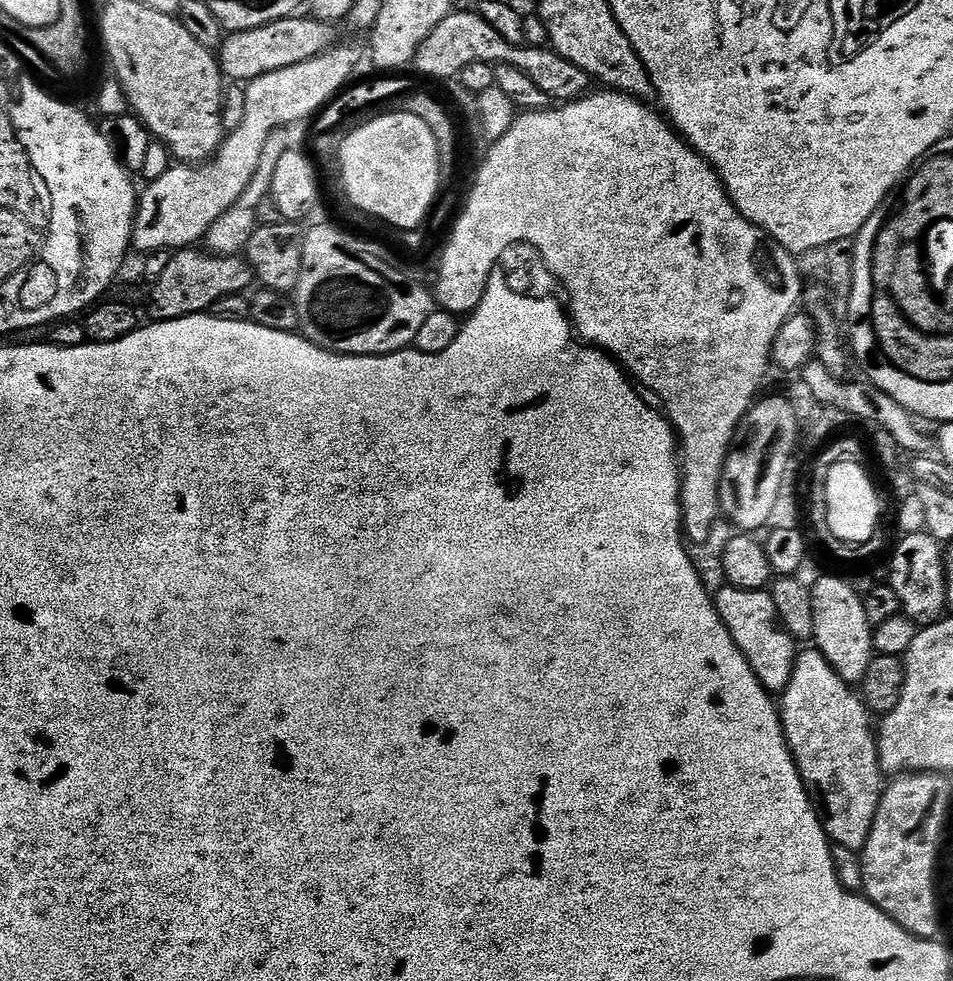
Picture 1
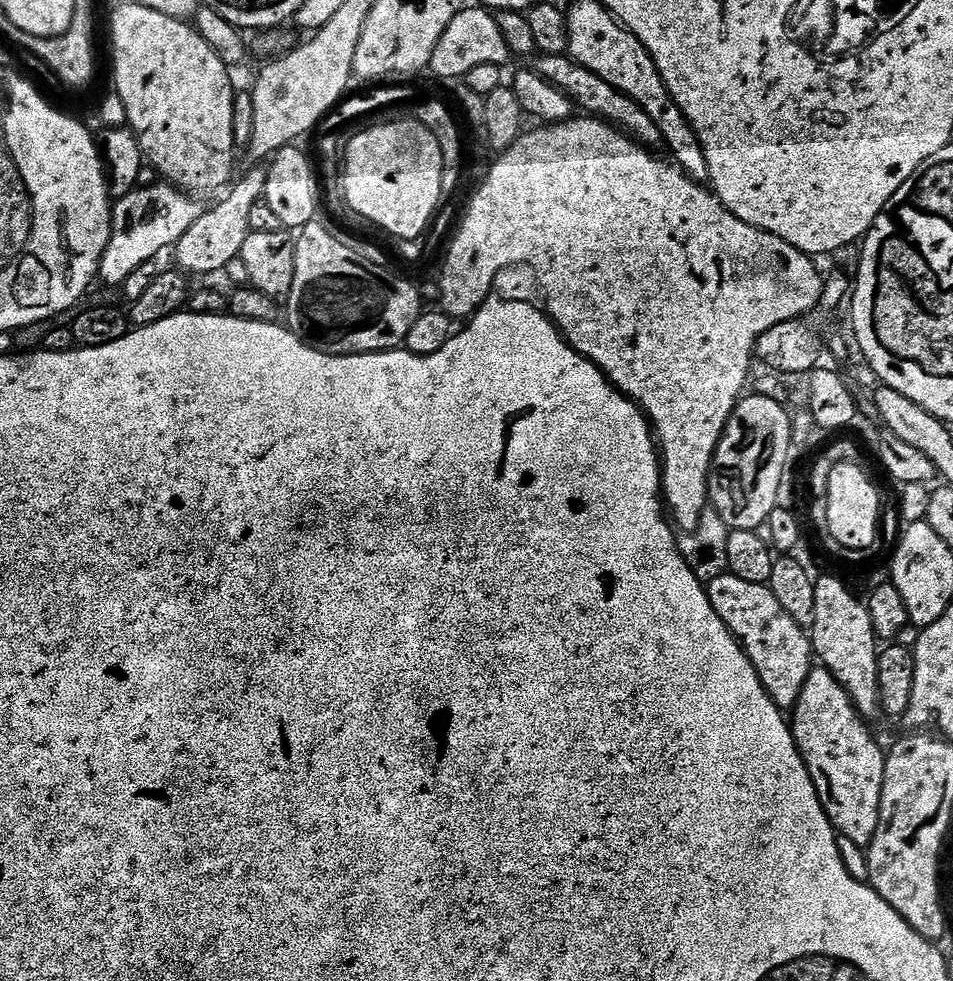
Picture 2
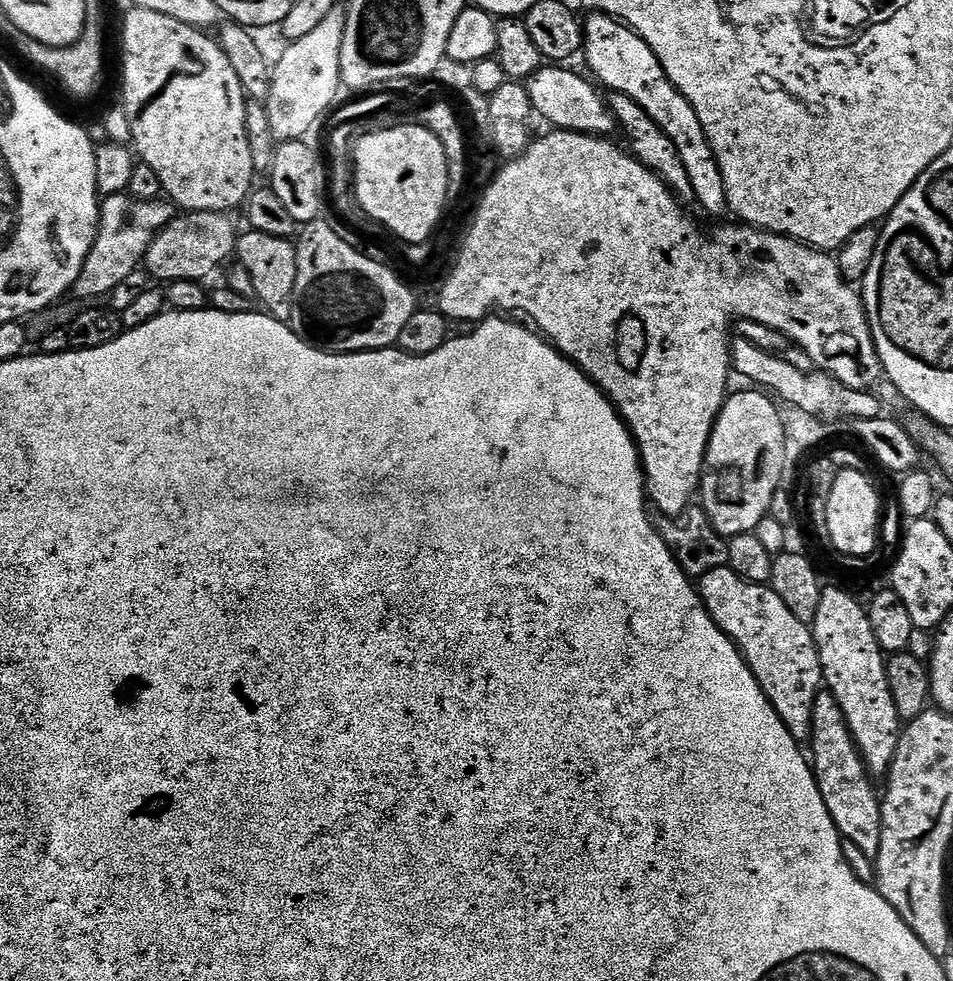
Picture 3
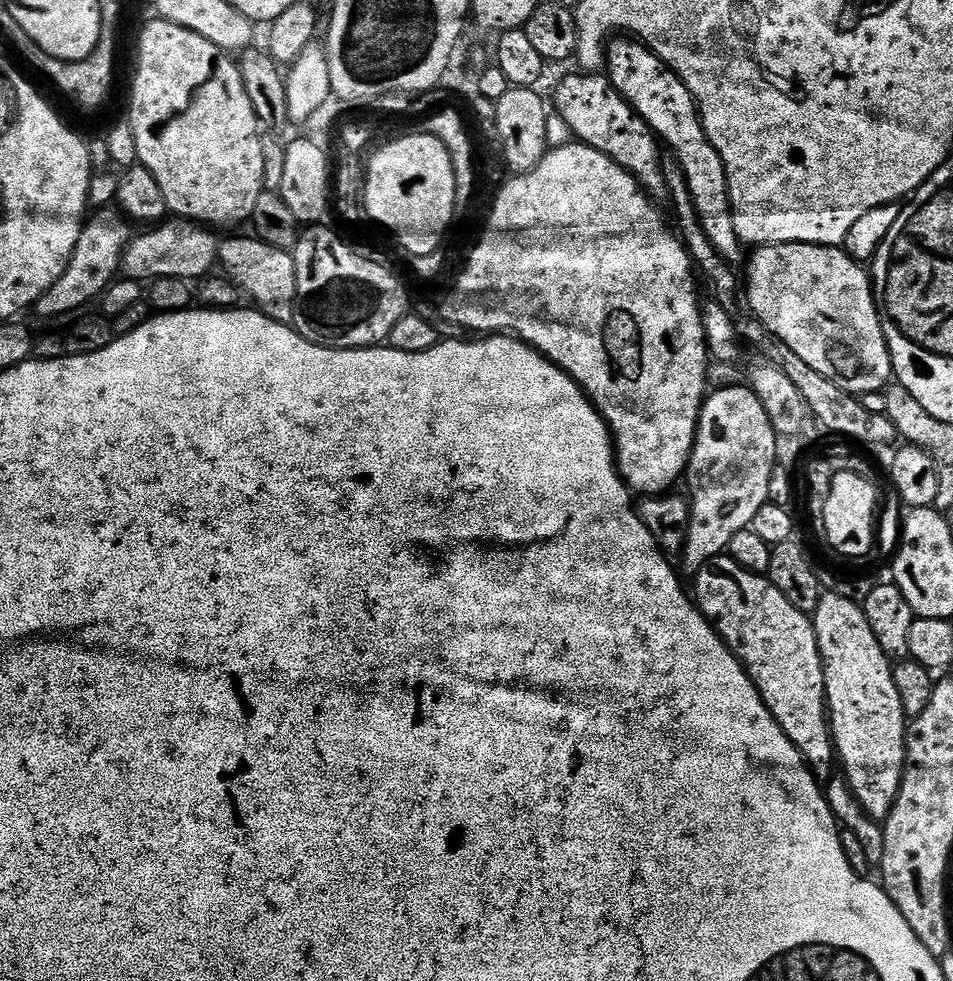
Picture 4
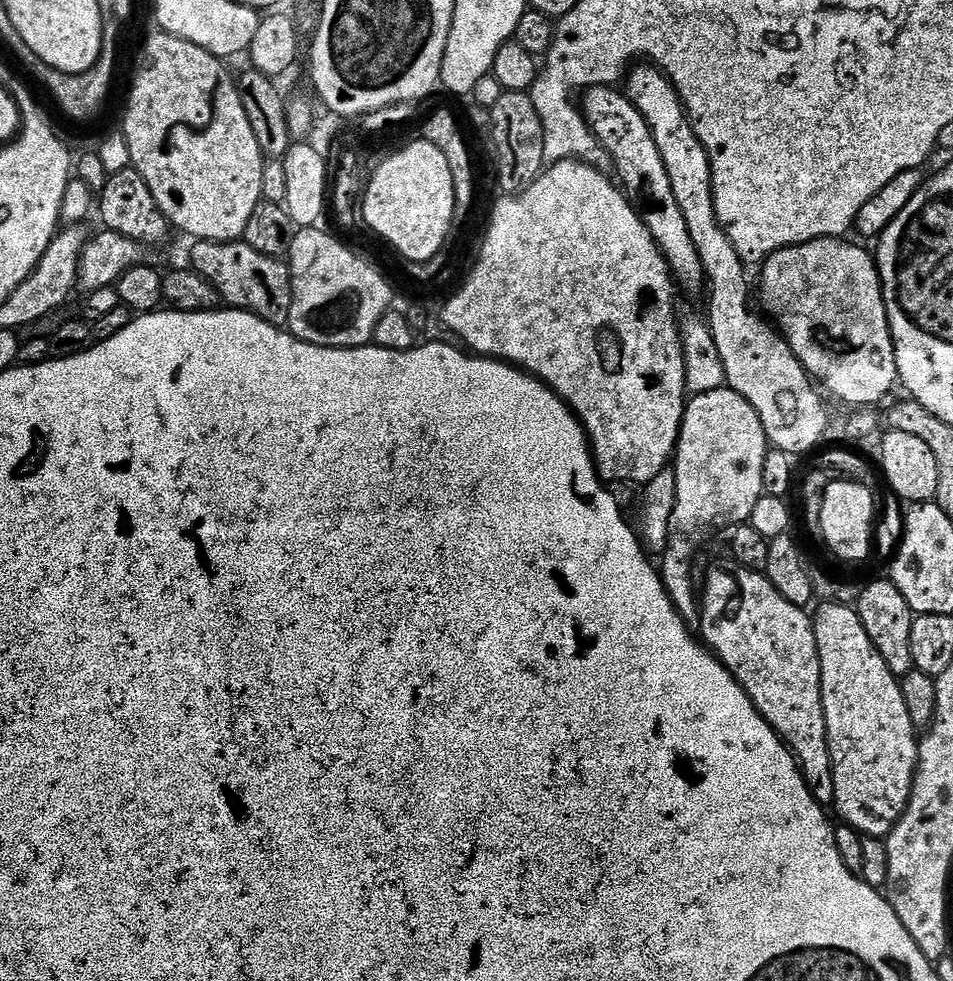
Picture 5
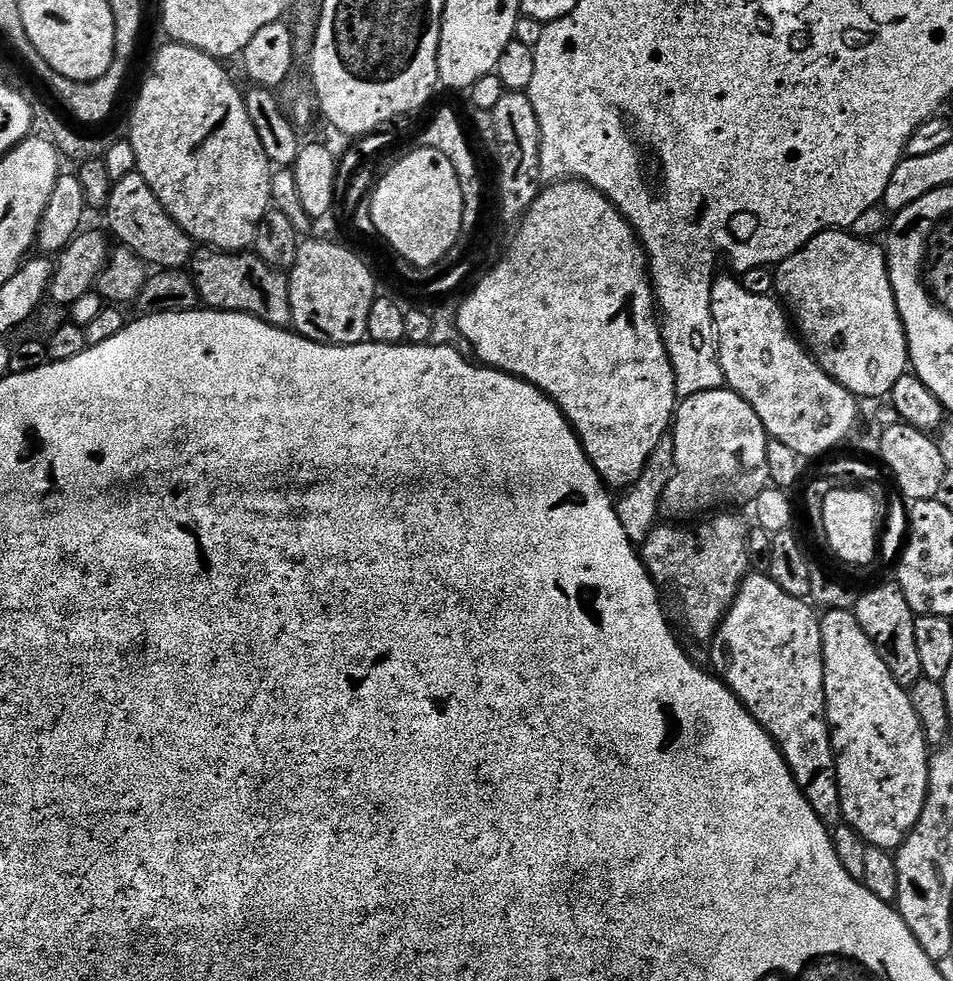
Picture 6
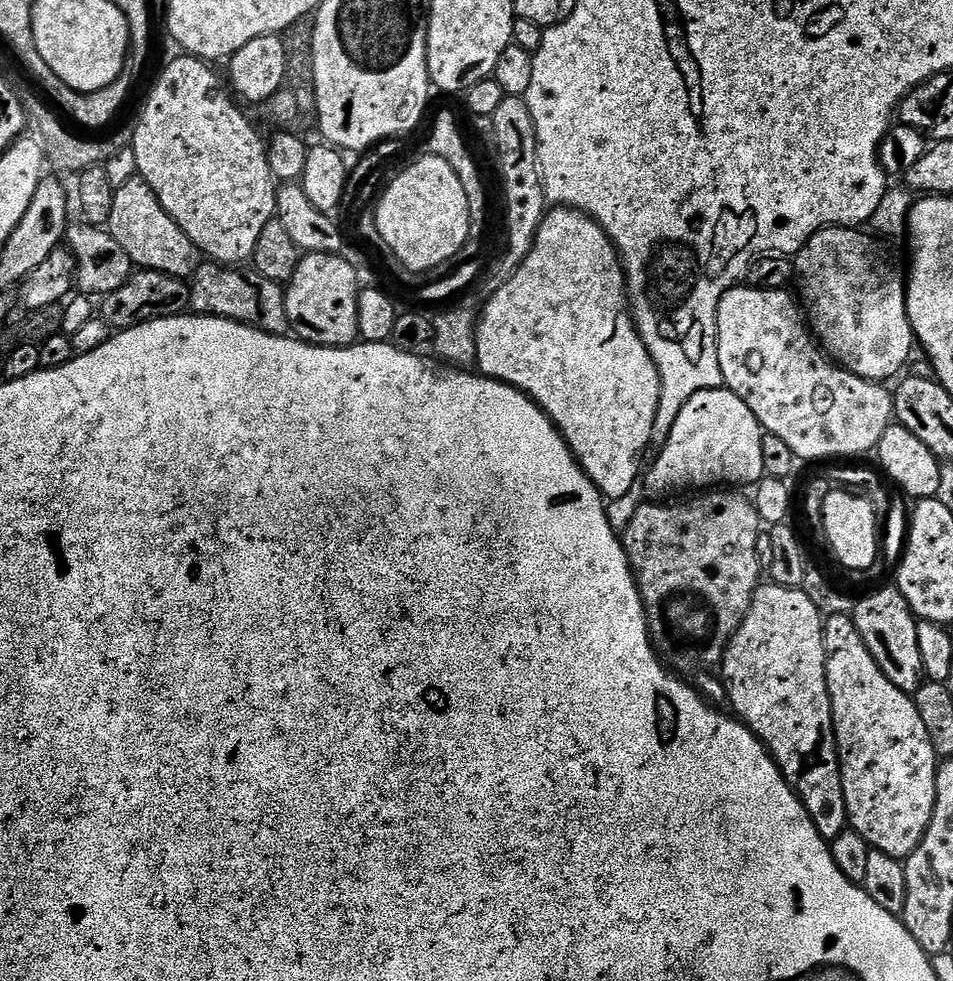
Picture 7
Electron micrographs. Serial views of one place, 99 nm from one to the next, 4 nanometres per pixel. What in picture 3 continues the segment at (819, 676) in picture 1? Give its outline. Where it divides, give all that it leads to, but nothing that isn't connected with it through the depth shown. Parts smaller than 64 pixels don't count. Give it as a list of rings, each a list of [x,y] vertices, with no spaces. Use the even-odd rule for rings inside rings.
[[[827,690],[820,691],[814,698],[811,744],[810,763],[816,773],[816,785],[822,794],[822,802],[826,802],[826,810],[830,810],[830,818],[834,818],[834,826],[840,831],[841,837],[849,845],[852,843],[868,862],[875,861],[882,846],[881,797],[878,788],[876,792],[872,785],[875,784],[873,777],[869,776],[864,759],[856,748],[842,714],[842,706],[838,706],[838,702]]]

